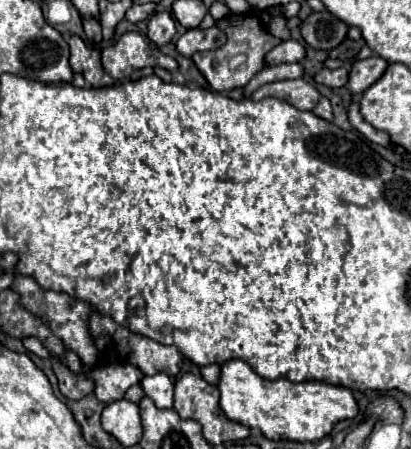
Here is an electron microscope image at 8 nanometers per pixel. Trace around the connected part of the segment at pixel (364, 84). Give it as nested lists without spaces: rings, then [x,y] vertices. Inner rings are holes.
[[[378,56],[354,62],[354,66],[350,70],[350,82],[348,82],[350,92],[362,94],[366,88],[370,88],[384,74],[386,68],[388,68],[388,62]]]

